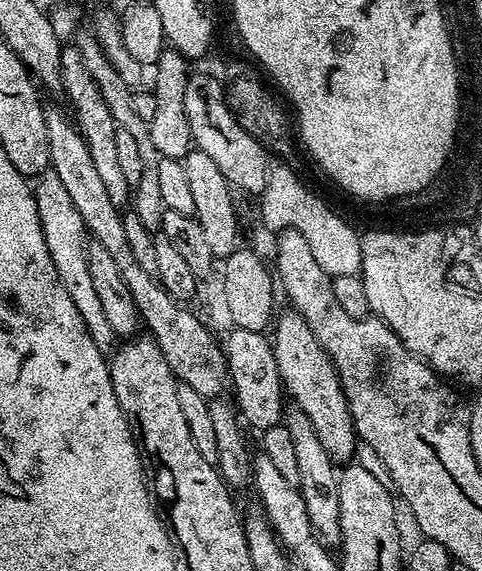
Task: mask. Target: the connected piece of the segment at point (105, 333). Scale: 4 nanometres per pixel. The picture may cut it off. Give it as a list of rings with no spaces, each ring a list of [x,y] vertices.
[[[50,170],[42,172],[34,181],[33,191],[37,202],[37,214],[41,218],[41,230],[45,234],[45,246],[49,246],[49,258],[53,258],[57,278],[61,278],[61,286],[65,286],[69,298],[73,298],[73,306],[77,306],[81,318],[85,318],[85,326],[93,342],[97,342],[97,350],[101,350],[104,354],[110,353],[116,347],[117,337],[109,328],[104,308],[101,307],[92,279],[89,278],[89,269],[86,265],[89,233],[81,222],[81,214],[77,214],[77,206],[73,206],[73,201],[65,191],[61,178],[57,178],[55,172]]]

